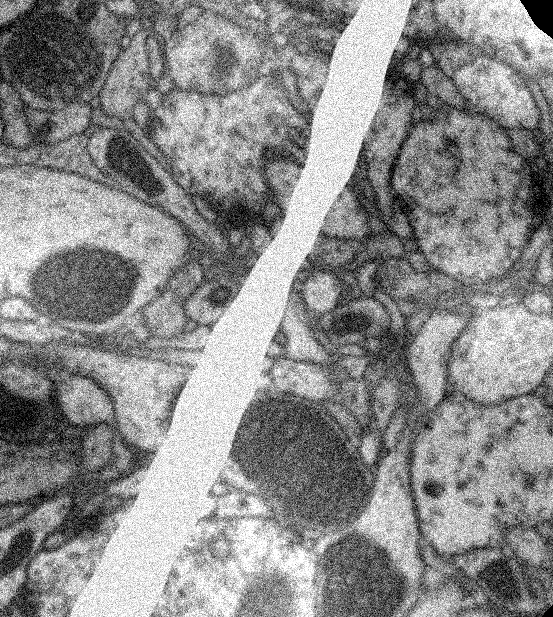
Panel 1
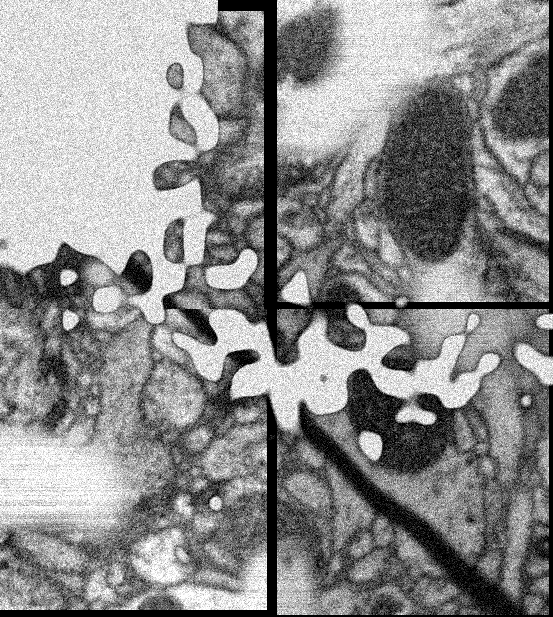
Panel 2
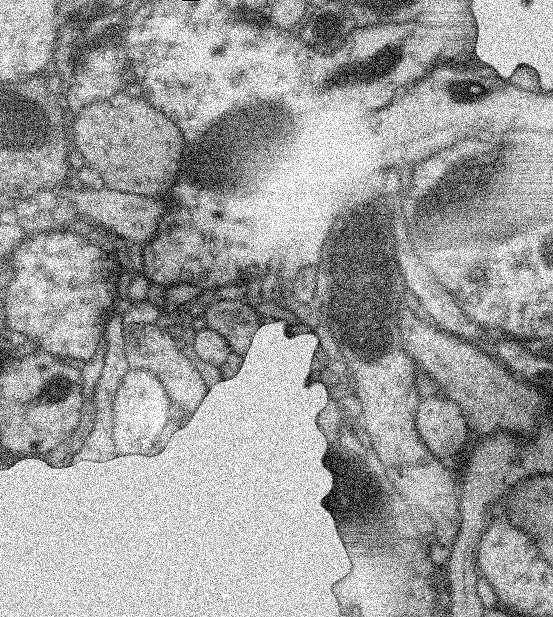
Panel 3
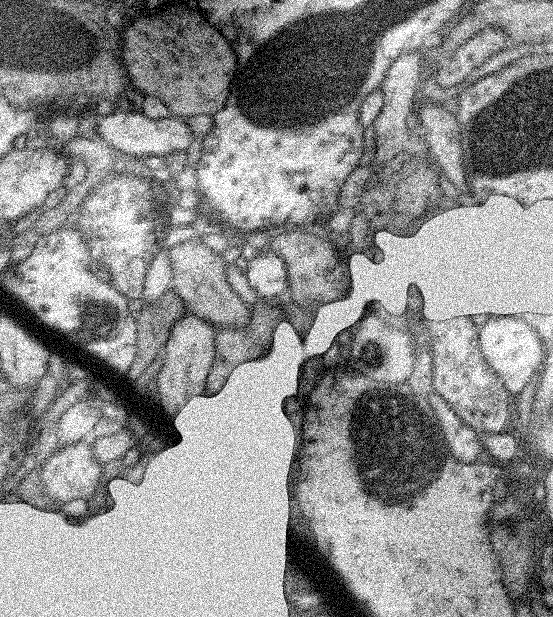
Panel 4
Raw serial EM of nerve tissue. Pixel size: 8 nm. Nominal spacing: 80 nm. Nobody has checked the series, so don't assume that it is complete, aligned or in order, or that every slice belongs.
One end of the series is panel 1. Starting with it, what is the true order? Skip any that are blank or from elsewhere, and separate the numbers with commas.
1, 2, 3, 4

